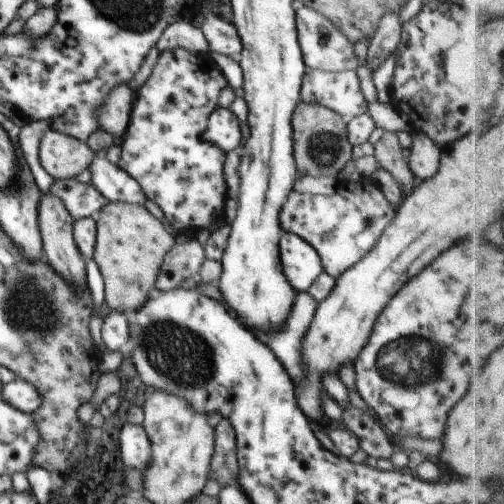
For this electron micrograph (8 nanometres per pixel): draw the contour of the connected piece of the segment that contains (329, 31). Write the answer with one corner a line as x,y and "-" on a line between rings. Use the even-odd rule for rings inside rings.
304,5
295,12
298,32
297,38
306,68
346,72
355,71
358,66
362,65
361,62
358,62
358,58
356,58
354,44
322,12
318,12

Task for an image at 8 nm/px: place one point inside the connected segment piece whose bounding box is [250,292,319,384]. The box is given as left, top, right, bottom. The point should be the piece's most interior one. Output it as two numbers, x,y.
286,343

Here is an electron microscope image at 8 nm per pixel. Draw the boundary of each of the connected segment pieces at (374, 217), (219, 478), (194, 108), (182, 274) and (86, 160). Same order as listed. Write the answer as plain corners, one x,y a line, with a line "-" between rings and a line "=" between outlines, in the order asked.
351,178
349,184
338,186
336,194
314,195
292,191
282,205
280,226
303,238
313,246
322,260
323,270
335,279
354,264
358,264
372,248
390,220
394,218
392,205
372,181
365,186
361,180
=
222,419
215,427
215,447
209,478
216,480
223,489
236,484
239,476
235,430
228,420
=
183,48
166,50
158,56
152,75
139,88
133,98
130,124
123,136
122,158
117,165
129,174
146,193
146,198
156,202
167,223
178,233
209,230
225,218
224,206
228,188
224,180
226,152
205,137
208,118
220,105
219,98
227,80
221,68
209,53
196,54
=
194,237
184,244
175,244
164,257
154,286
158,291
174,290
182,280
197,278
202,263
206,260
205,250
=
58,130
42,134
39,144
39,161
54,180
75,179
88,169
95,152
78,139

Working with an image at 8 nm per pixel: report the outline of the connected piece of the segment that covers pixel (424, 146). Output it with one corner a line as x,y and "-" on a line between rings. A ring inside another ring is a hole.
415,132
412,137
411,154
408,158
408,168
414,176
426,180
438,172
440,147
427,134

